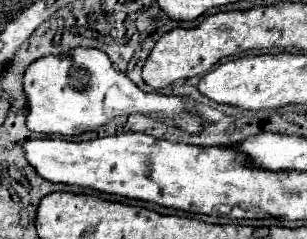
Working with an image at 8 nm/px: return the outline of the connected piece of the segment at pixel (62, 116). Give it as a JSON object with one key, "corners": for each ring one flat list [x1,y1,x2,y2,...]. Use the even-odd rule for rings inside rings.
{"corners":[[76,48,64,56,40,58,26,68,22,84,28,102,26,126,38,134,78,136,130,112,160,112,180,128,178,96,142,92,126,74,114,70,106,52,98,48]]}

